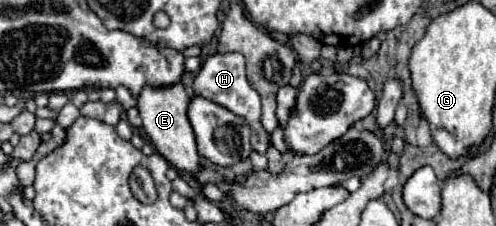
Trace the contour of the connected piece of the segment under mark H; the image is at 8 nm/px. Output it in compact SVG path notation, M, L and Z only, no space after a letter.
M216 53L212 57L208 57L202 65L202 69L198 71L196 79L194 79L194 95L206 97L222 107L226 107L228 111L244 117L252 129L252 149L258 153L264 153L268 147L268 133L260 123L260 97L258 93L248 85L246 79L246 67L244 67L244 57L240 53Z

